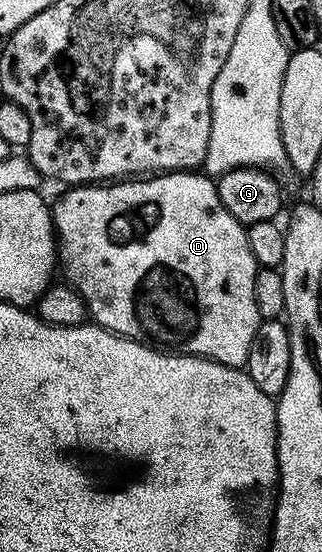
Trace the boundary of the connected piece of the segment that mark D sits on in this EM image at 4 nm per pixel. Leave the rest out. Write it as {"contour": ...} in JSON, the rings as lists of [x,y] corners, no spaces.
{"contour":[[[197,170],[167,172],[153,174],[145,179],[129,178],[108,186],[73,186],[62,192],[65,193],[58,198],[57,205],[54,203],[51,208],[59,249],[59,268],[69,275],[68,283],[85,300],[85,311],[92,323],[114,332],[116,336],[125,336],[128,340],[137,340],[140,344],[156,346],[174,354],[202,356],[204,360],[213,360],[232,368],[244,369],[248,365],[251,342],[255,342],[255,330],[262,321],[259,306],[255,306],[255,274],[259,265],[247,242],[246,225],[240,224],[227,210],[227,206],[219,202],[217,185],[208,175]]]}

